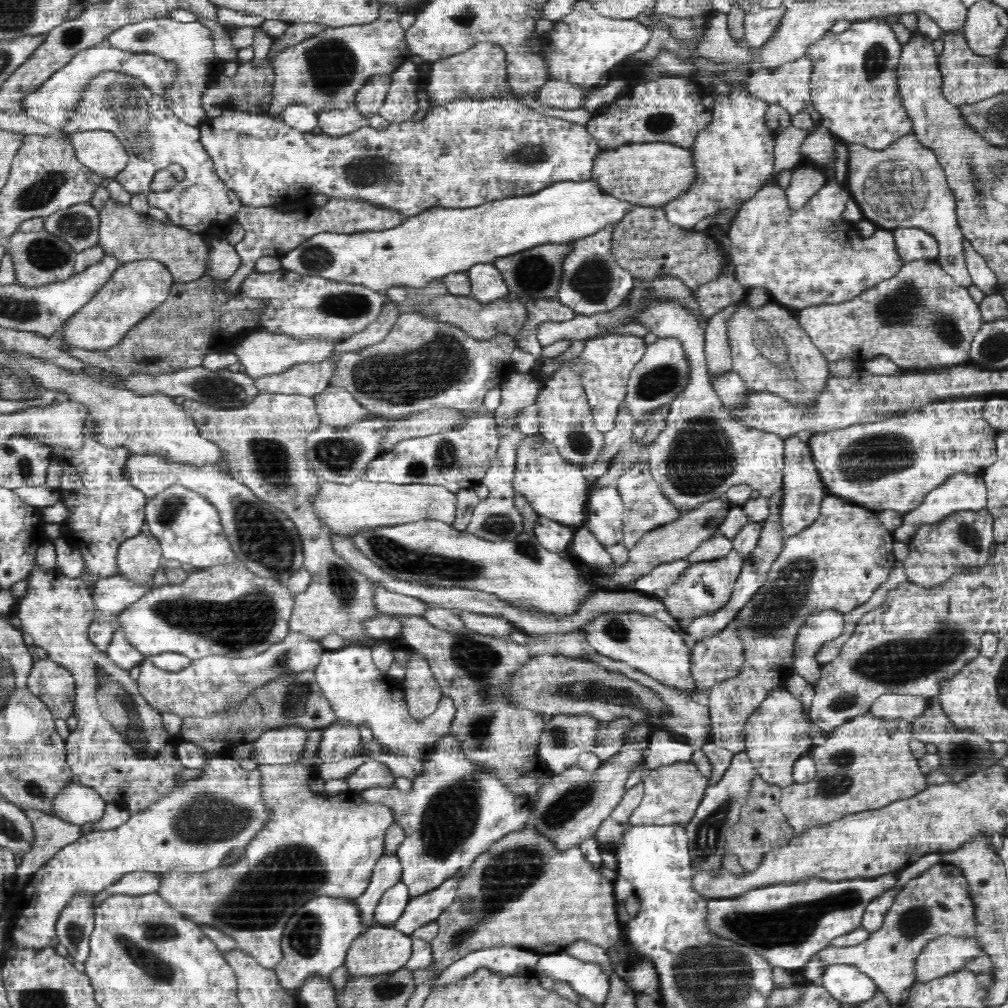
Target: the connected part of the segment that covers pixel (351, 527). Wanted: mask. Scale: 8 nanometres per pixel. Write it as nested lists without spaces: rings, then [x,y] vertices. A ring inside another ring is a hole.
[[[363,478],[350,485],[320,481],[311,503],[318,518],[330,527],[332,533],[350,537],[358,530],[405,525],[424,519],[436,519],[451,525],[455,521],[457,493],[450,492],[442,485],[396,485],[370,482]]]

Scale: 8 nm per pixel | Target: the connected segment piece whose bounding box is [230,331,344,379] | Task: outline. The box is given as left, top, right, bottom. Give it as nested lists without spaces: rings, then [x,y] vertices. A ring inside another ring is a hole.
[[[256,331],[254,334],[239,340],[230,352],[238,356],[238,360],[244,366],[246,374],[253,379],[267,374],[276,374],[285,371],[287,368],[303,362],[314,362],[327,359],[331,352],[342,344],[336,341],[324,341],[315,339],[314,342],[296,342],[296,339],[284,338],[284,335],[270,335],[268,333]]]

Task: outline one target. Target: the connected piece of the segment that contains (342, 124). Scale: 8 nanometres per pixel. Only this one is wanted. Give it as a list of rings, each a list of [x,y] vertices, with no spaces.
[[[355,104],[344,107],[342,110],[320,111],[317,115],[317,125],[320,127],[321,132],[328,133],[332,137],[341,137],[363,126],[381,129],[388,124],[387,120],[379,113],[364,117]]]

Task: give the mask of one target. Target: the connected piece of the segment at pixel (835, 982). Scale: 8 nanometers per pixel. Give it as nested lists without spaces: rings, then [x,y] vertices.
[[[850,964],[828,965],[822,980],[832,997],[846,1005],[866,1002],[879,990],[874,980]]]

